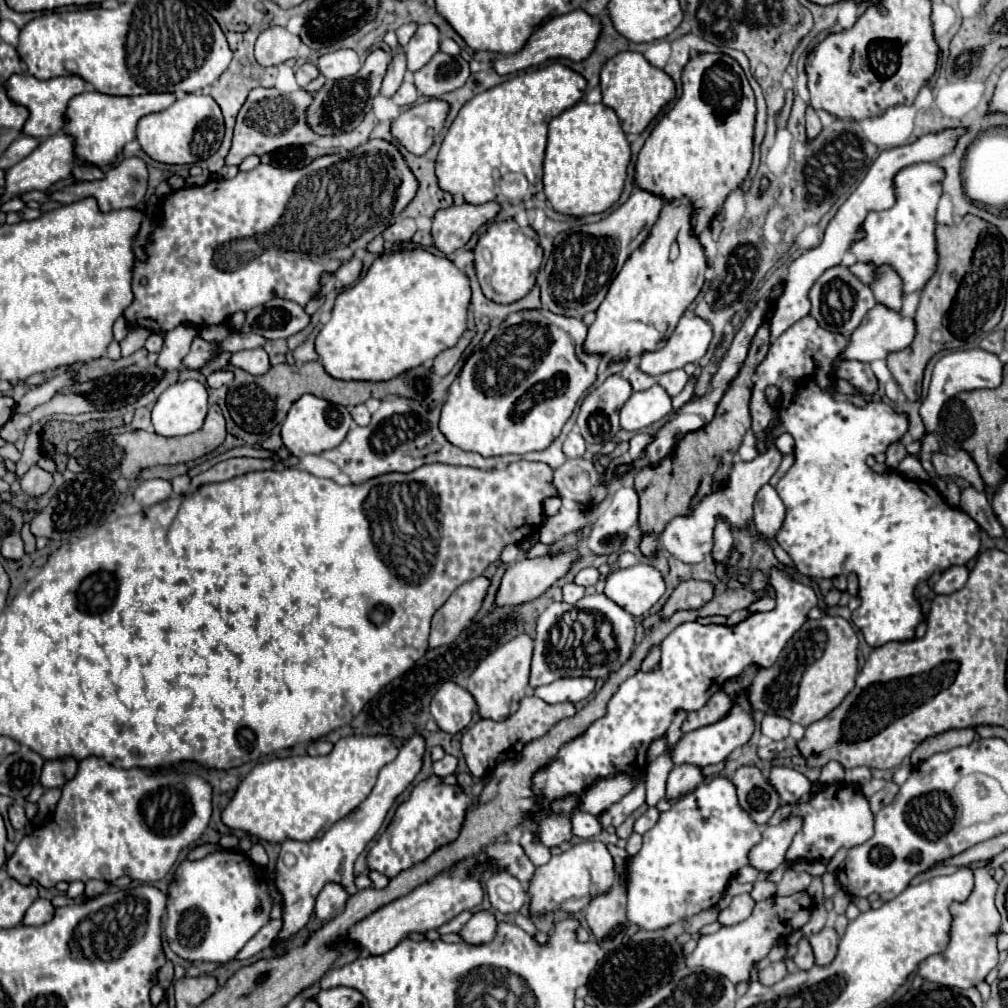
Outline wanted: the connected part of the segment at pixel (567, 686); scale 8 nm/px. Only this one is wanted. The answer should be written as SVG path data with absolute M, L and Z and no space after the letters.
M574 677L574 679L560 679L554 681L552 685L542 685L532 689L532 693L536 697L540 697L542 701L556 705L556 703L578 703L582 699L586 699L590 693L594 691L594 681L590 677Z

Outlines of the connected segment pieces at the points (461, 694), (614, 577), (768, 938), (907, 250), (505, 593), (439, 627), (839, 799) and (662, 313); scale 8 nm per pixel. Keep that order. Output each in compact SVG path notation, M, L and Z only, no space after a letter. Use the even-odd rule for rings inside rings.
M444 683L430 703L430 713L438 727L450 735L460 733L476 713L474 697L456 683Z
M640 563L608 575L604 595L630 615L644 617L664 595L664 579L652 565Z
M798 891L788 897L774 895L770 899L764 899L764 901L756 903L754 913L746 921L742 921L734 927L722 927L714 935L700 937L698 947L686 959L686 965L688 967L706 967L706 969L730 979L734 985L750 983L752 965L762 961L778 941L786 941L794 931L802 929L808 923L812 909L814 909L814 901L810 899L810 895L806 891Z
M916 163L906 169L902 169L896 179L896 195L898 201L892 209L870 213L864 221L866 239L856 241L852 245L852 253L856 255L856 265L852 265L852 273L856 273L864 283L872 285L874 265L890 265L894 267L902 281L904 281L904 293L912 293L918 287L924 287L926 281L932 277L936 267L936 241L934 241L934 229L936 229L936 207L942 197L942 181L946 177L946 171L936 163Z
M568 549L568 551L562 551L562 553L556 553L556 555L544 555L544 557L538 557L538 559L518 559L516 563L508 565L502 581L500 581L500 587L496 591L496 597L494 597L494 607L504 607L504 605L524 605L536 597L540 597L546 589L550 589L550 585L560 579L570 567L572 563L580 557L578 549Z
M476 577L464 585L460 585L448 601L436 611L432 619L432 631L430 631L430 649L436 649L440 645L450 645L476 617L478 609L482 607L486 589L490 581L486 577Z
M832 783L824 785L814 795L804 795L792 803L790 817L802 819L802 829L794 835L794 841L786 853L786 863L794 861L818 861L832 859L834 853L842 847L852 849L868 841L874 833L874 815L870 811L868 797L854 785L848 783Z
M686 199L664 203L652 233L624 263L622 271L612 281L608 295L600 303L594 323L588 327L584 353L606 355L610 363L620 363L656 351L668 341L678 319L704 285L706 259L704 249L692 235L690 213L692 207ZM674 243L678 245L678 257L670 259L670 247Z

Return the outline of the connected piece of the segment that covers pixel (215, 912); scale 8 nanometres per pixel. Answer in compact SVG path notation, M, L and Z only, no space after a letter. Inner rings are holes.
M222 849L200 861L182 861L174 873L174 879L176 881L170 883L168 889L170 901L168 901L168 921L164 931L170 949L190 963L194 961L232 963L234 955L246 945L246 941L270 921L268 913L272 909L272 903L268 897L268 887L260 877L256 877L252 861L242 853L236 853L232 849Z

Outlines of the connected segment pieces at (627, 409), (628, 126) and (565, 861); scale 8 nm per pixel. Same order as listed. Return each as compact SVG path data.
M658 383L644 393L634 393L620 411L620 425L626 431L640 431L672 413L672 399Z
M618 53L612 57L602 73L600 73L600 89L602 89L602 103L616 111L624 133L640 135L650 121L660 113L660 109L676 97L674 81L662 71L650 65L642 53Z
M582 841L560 855L552 855L546 865L536 867L526 889L530 895L530 915L544 915L558 909L574 915L582 911L594 897L606 895L614 881L616 869L606 845L600 841Z

